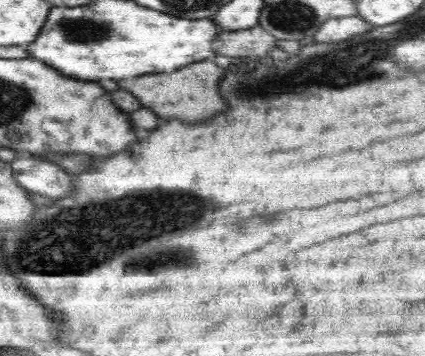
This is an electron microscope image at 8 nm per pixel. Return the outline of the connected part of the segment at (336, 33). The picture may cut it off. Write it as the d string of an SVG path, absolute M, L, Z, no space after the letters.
M360 16L338 17L326 19L315 32L314 39L320 43L340 43L352 39L354 35L372 31L374 27L370 22Z

